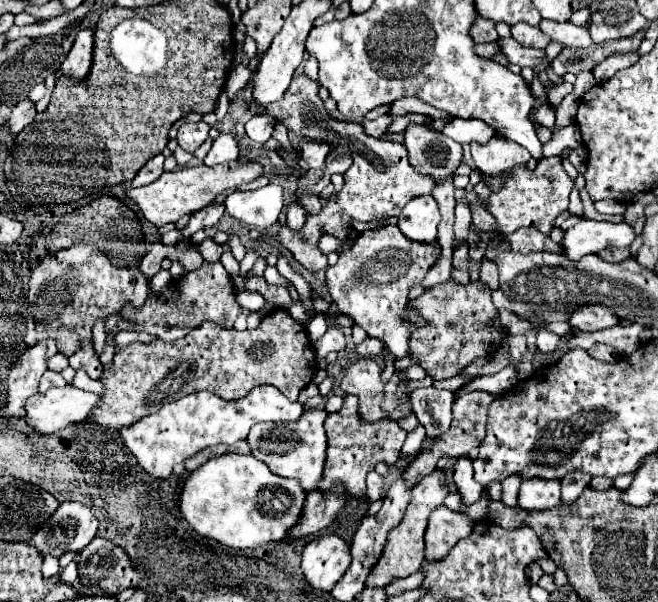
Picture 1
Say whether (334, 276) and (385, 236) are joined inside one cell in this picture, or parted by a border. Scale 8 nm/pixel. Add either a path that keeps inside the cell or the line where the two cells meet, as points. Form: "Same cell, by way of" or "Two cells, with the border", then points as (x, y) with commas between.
Same cell, by way of (359, 261)

